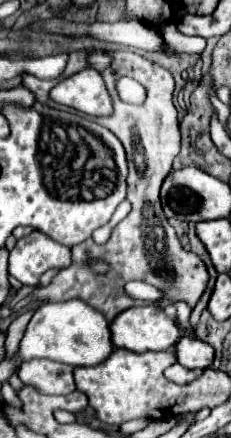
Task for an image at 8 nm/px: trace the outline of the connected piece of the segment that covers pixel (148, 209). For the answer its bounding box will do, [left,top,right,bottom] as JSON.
[16,51,208,321]

